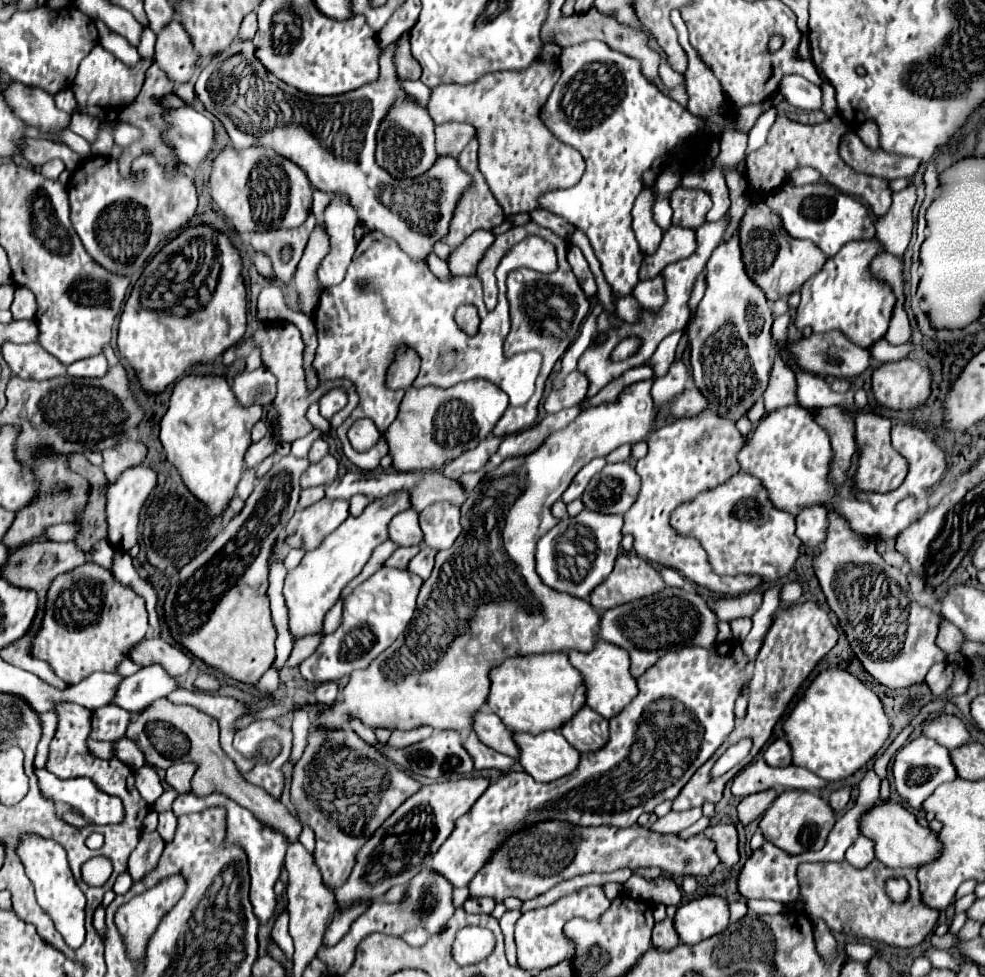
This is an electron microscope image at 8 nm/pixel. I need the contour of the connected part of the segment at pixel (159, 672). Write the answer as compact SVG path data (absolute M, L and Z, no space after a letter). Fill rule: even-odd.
M147 665L143 671L123 679L115 695L115 705L135 713L151 705L155 699L167 697L177 687L179 687L177 679L173 675L167 675L163 667Z

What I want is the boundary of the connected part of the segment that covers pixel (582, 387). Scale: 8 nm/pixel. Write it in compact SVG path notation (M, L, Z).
M573 371L571 375L567 375L563 389L553 389L551 391L551 395L545 401L545 409L550 414L554 414L567 409L567 407L573 407L587 395L587 389L589 389L587 377L583 373L579 373L579 371Z

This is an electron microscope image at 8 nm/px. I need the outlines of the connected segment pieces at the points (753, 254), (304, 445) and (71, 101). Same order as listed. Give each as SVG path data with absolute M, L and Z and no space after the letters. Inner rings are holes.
M755 203L747 207L739 223L739 243L741 259L749 279L753 279L753 283L765 293L769 301L777 301L799 291L801 285L809 277L819 273L827 261L823 251L819 251L819 247L815 247L811 241L791 239L787 231L783 231L779 217L765 203Z
M315 429L315 431L309 433L307 437L303 437L303 439L295 439L295 441L293 441L293 447L291 447L291 453L293 453L295 457L307 457L307 453L309 453L313 441L319 439L319 437L321 437L321 431Z
M63 89L63 91L59 91L59 93L55 95L55 103L57 103L57 107L59 107L61 111L67 111L69 115L77 109L75 95L73 95L71 89Z

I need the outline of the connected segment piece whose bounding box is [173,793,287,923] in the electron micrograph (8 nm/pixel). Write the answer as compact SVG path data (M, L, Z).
M193 793L177 795L177 799L173 801L173 813L175 815L197 813L199 809L205 809L205 805L221 805L227 811L227 843L239 843L245 849L245 853L249 857L253 911L259 919L259 923L267 923L271 917L277 915L277 895L273 891L273 885L277 883L281 867L283 867L283 859L285 859L285 851L287 851L287 839L283 839L283 835L271 831L271 827L265 827L263 823L259 823L251 815L251 811L239 807L235 801L227 799L221 793L211 793L207 797L197 797Z

